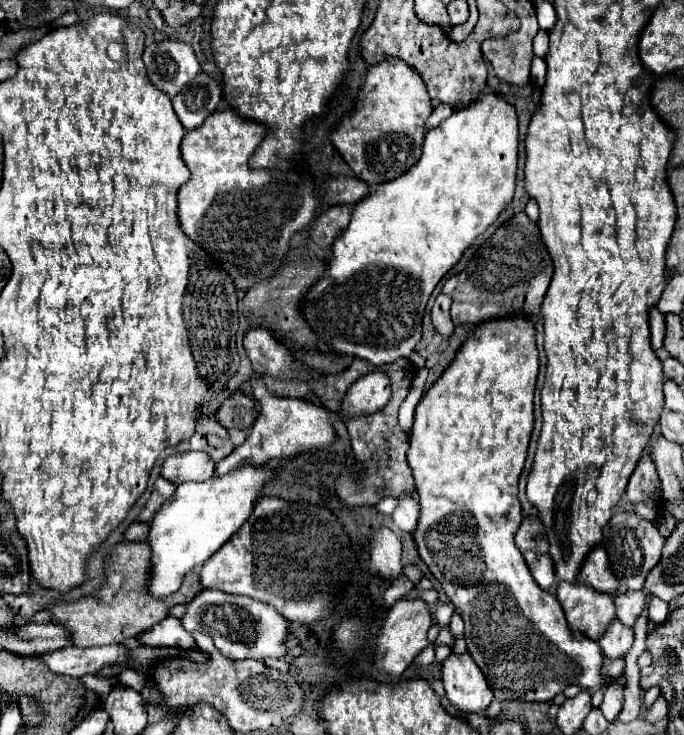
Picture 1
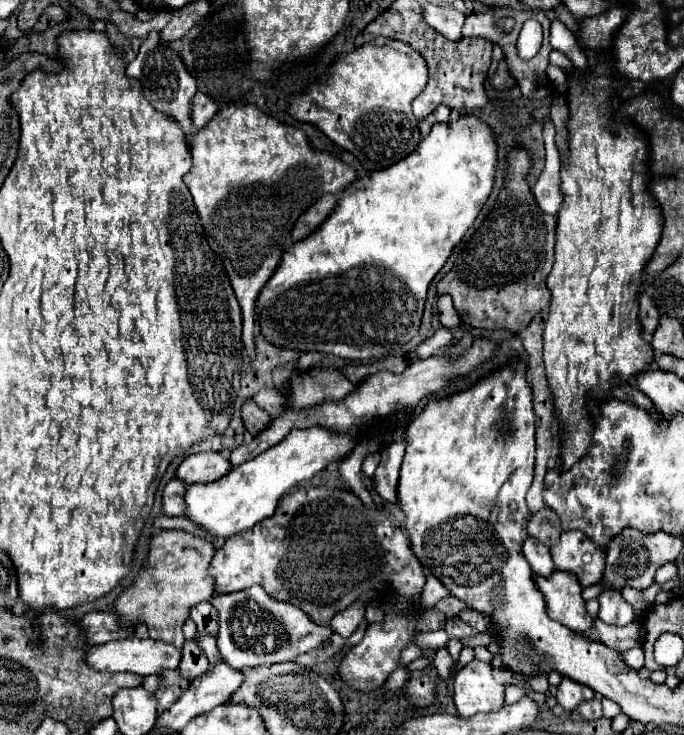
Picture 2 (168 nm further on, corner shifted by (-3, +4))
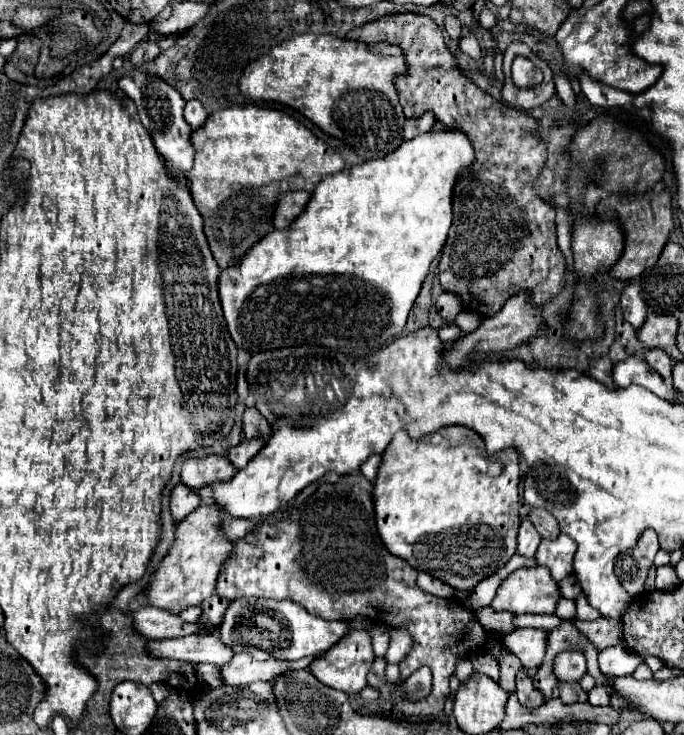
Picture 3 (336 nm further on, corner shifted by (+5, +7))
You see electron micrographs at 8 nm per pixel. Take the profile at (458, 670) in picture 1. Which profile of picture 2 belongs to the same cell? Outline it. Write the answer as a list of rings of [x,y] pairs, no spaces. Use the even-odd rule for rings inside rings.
[[[482,661],[458,669],[452,695],[460,717],[492,713],[504,707],[504,685],[492,677],[492,667]]]

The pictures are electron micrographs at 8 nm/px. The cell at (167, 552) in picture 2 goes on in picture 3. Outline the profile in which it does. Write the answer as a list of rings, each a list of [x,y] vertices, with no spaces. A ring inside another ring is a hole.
[[[200,506],[176,524],[174,544],[162,558],[160,566],[150,578],[148,588],[144,590],[152,606],[172,614],[180,614],[188,606],[200,606],[202,600],[206,600],[206,596],[214,594],[218,572],[232,552],[232,542],[220,534],[218,522],[220,516],[218,512],[214,512],[214,508]]]

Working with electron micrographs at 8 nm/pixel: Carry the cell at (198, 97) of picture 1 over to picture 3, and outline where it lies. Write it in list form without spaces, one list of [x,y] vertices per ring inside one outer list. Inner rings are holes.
[[[188,100],[186,102],[186,108],[184,108],[184,118],[196,130],[198,126],[202,126],[206,122],[208,112],[204,110],[204,106],[198,100]]]

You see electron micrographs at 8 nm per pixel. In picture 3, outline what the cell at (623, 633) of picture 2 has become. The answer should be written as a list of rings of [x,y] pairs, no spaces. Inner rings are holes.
[[[580,594],[578,598],[576,598],[576,618],[580,618],[580,620],[596,620],[598,618],[598,610],[594,610],[594,608],[590,608],[590,604],[586,604],[586,598]]]

